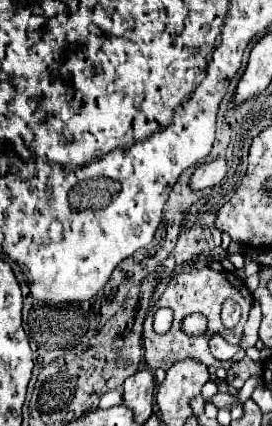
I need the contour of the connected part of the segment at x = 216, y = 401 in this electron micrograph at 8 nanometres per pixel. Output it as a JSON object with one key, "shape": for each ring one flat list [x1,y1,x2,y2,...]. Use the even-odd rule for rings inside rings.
{"shape":[[220,391,210,399,210,403,212,403,212,405,216,405,218,409,224,409,224,407,226,407,226,409,230,409,232,405,238,405,238,401,236,401,230,393,220,393]]}

